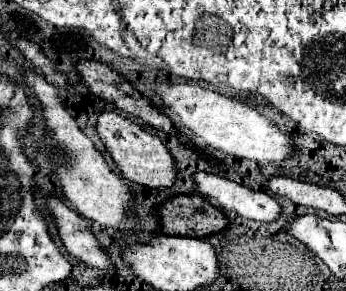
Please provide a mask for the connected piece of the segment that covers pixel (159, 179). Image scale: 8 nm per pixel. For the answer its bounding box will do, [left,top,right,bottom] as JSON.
[97,112,177,188]

